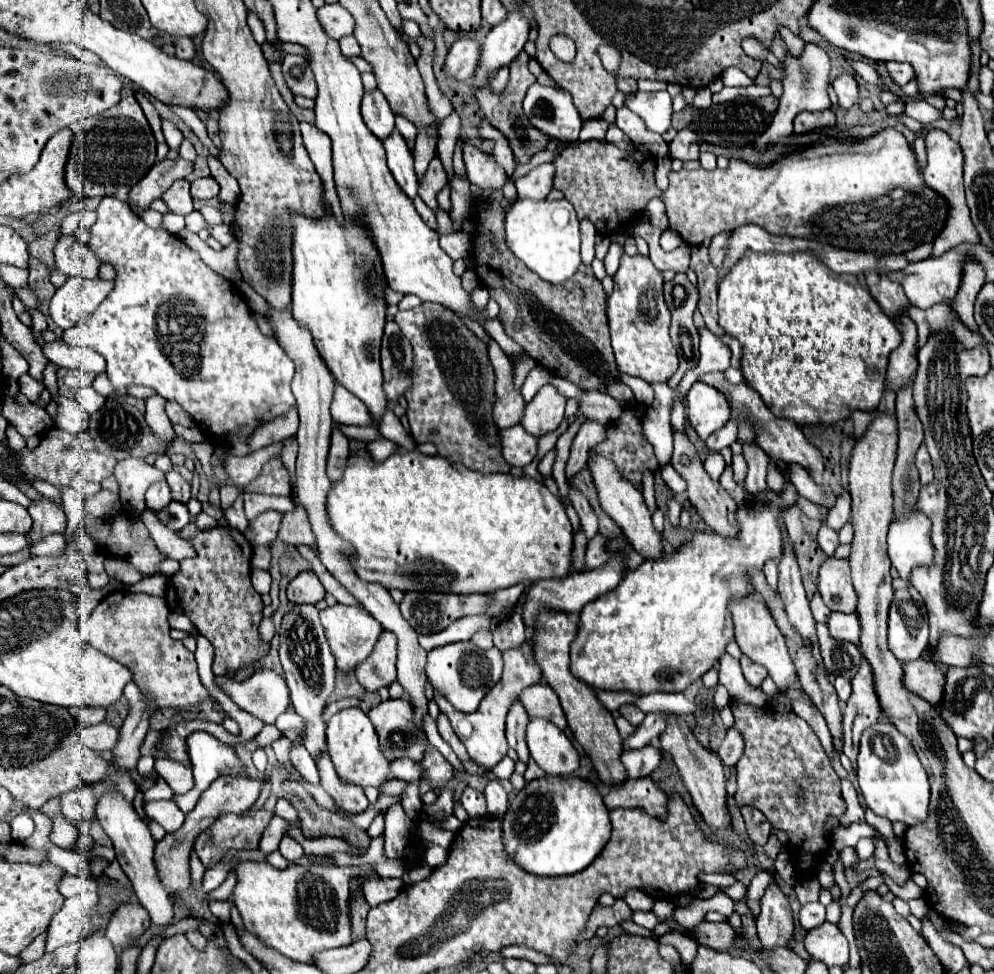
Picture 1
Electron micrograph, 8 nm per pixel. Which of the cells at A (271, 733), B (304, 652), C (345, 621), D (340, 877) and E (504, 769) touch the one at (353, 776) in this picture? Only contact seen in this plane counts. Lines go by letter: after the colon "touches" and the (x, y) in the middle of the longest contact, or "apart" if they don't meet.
A: apart
B: touches (325, 738)
C: apart
D: apart
E: apart

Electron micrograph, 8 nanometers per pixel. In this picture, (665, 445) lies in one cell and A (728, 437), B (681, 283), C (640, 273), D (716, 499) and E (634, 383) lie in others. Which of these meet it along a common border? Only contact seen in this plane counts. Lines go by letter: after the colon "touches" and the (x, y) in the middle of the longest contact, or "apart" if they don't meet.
A: apart
B: touches (670, 388)
C: touches (658, 382)
D: touches (673, 447)
E: touches (653, 395)

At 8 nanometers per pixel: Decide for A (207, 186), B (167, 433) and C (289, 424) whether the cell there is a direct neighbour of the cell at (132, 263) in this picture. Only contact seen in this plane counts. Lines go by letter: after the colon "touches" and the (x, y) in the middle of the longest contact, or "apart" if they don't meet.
A: apart
B: touches (161, 395)
C: touches (274, 418)

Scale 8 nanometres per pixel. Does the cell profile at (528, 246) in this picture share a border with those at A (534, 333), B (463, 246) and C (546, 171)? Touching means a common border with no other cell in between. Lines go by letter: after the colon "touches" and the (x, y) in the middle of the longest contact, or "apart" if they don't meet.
A: touches (526, 264)
B: apart
C: touches (531, 199)

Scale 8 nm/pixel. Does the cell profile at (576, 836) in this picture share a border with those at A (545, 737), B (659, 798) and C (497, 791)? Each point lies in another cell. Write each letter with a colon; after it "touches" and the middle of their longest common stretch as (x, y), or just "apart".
A: touches (560, 776)
B: touches (605, 803)
C: touches (506, 809)

